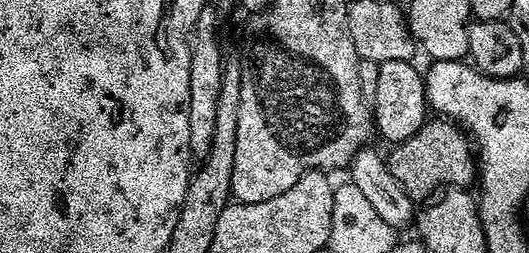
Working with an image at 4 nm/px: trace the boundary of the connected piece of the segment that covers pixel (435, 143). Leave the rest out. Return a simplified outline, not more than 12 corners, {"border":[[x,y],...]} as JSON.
{"border":[[425,121],[386,154],[415,200],[471,187],[478,162],[465,131]]}

